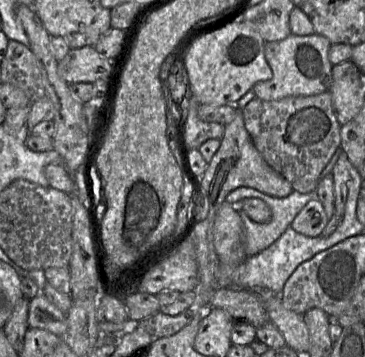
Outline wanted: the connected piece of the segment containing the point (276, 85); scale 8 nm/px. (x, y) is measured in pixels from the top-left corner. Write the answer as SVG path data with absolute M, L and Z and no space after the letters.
M317 33L300 36L290 34L283 40L266 42L265 58L272 69L270 80L256 83L252 90L257 98L271 101L289 96L310 96L328 91L332 83L332 67L328 53L331 42Z

